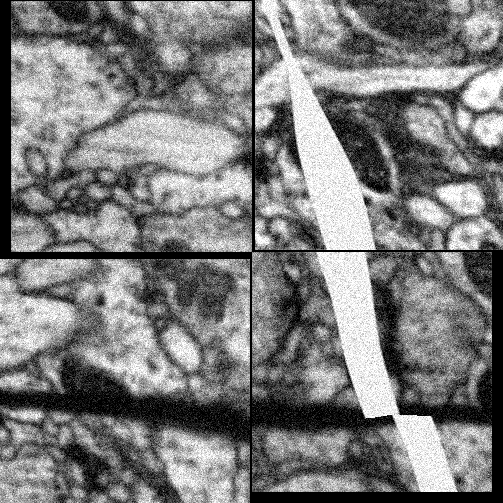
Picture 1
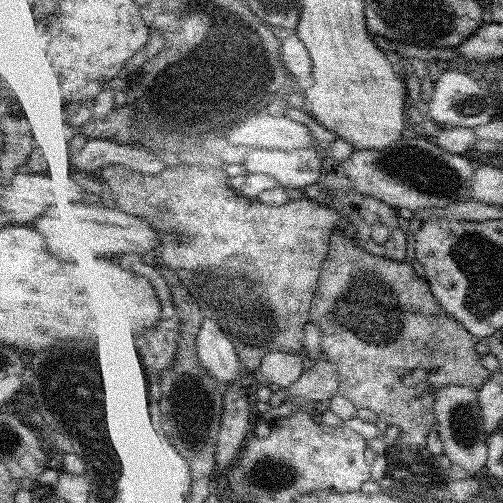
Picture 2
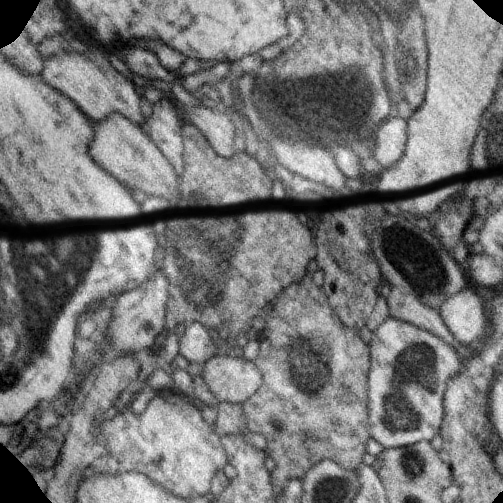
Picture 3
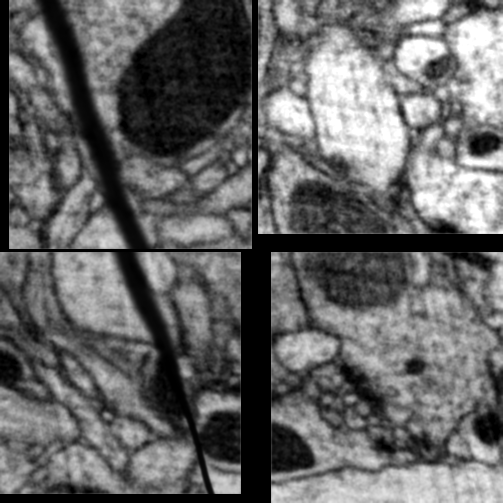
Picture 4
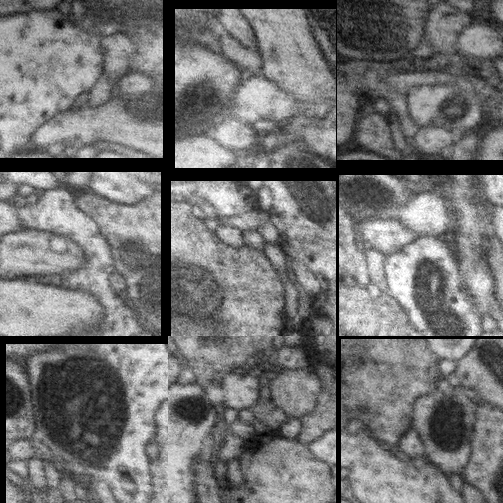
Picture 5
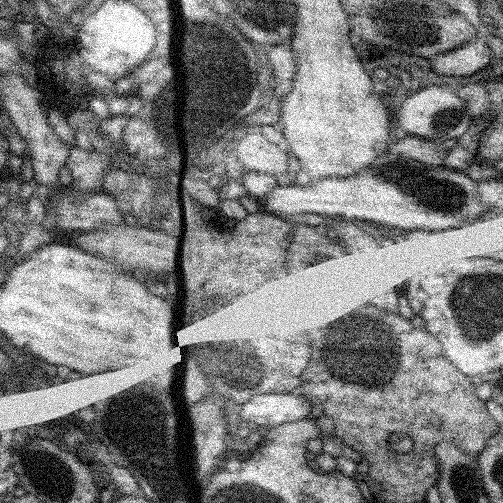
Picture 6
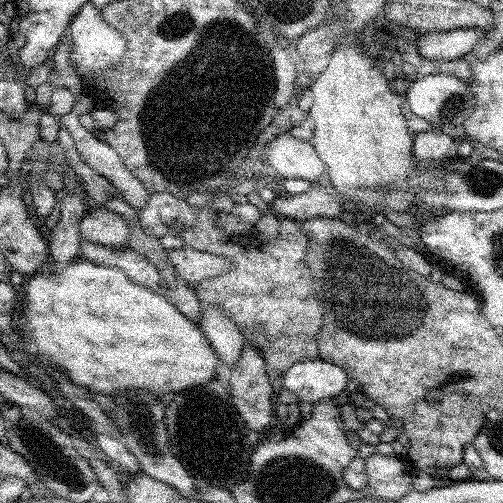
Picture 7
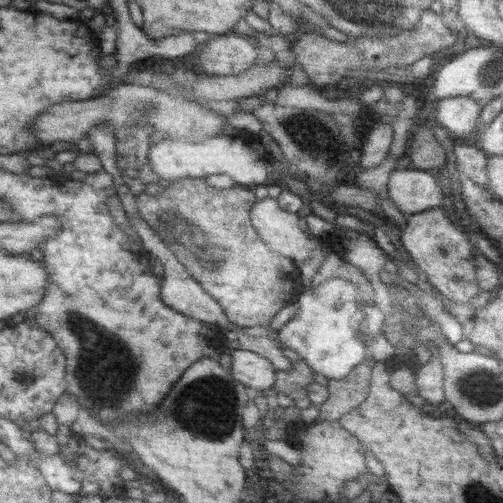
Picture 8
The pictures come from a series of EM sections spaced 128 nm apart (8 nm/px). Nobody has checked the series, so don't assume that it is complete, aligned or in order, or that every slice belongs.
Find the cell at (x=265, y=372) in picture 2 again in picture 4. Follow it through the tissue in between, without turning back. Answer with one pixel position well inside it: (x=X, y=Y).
(x=302, y=352)

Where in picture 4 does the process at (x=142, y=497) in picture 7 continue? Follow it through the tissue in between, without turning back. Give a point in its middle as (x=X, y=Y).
(x=133, y=436)

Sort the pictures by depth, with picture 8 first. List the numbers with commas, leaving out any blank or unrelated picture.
8, 1, 5, 3, 2, 6, 7, 4

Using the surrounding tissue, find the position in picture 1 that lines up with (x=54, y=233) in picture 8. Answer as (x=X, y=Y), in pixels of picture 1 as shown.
(x=58, y=268)

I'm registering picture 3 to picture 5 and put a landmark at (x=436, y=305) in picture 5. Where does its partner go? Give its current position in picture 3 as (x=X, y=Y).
(x=401, y=386)

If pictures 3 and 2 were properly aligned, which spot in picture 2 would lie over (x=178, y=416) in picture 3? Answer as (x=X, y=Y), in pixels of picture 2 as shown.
(x=300, y=432)

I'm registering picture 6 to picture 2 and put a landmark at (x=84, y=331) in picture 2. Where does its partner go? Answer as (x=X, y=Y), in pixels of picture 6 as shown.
(x=130, y=346)

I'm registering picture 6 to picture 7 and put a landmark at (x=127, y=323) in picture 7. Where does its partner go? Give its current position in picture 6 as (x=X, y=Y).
(x=129, y=318)

